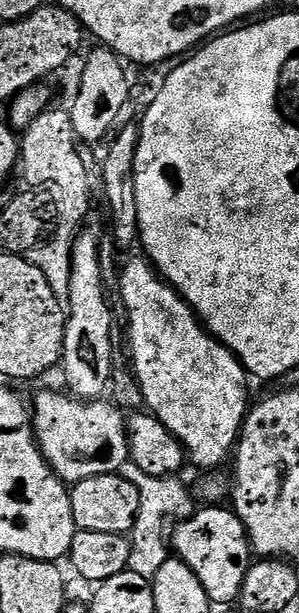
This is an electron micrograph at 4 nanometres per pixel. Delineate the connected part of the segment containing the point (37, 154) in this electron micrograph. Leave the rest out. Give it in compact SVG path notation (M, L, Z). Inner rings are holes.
M49 110L38 116L23 135L19 158L26 166L36 167L38 178L49 179L52 182L50 187L56 197L58 216L56 226L47 242L29 251L26 258L38 265L42 273L46 273L46 281L50 281L50 289L54 289L58 301L67 304L72 272L72 242L85 222L84 214L88 211L88 205L93 202L90 189L86 185L85 169L76 152L77 138L72 131L72 116L67 110Z

